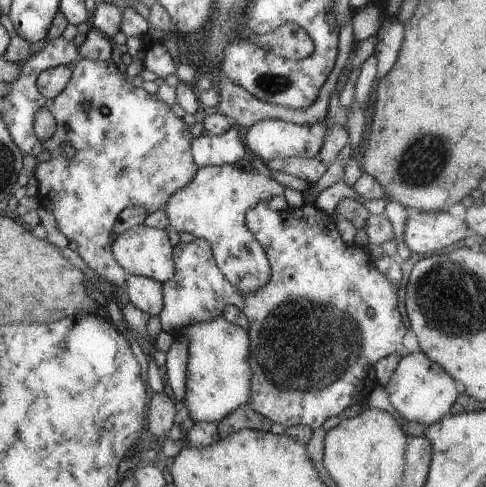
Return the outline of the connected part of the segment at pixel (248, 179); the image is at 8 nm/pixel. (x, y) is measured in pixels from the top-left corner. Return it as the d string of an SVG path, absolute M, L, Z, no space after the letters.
M234 163L199 167L194 178L170 197L164 209L170 229L206 239L224 278L241 293L250 293L269 282L271 266L264 247L246 226L245 214L260 201L268 203L273 196L280 196L284 189L270 177Z

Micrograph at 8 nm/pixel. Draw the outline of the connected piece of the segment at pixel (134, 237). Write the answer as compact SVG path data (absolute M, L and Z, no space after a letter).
M144 223L133 226L119 234L111 249L116 262L132 275L151 278L164 284L175 271L173 246L168 238L168 229L148 227Z

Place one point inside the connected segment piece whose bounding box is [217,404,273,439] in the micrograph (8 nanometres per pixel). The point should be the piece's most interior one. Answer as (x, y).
(243, 417)

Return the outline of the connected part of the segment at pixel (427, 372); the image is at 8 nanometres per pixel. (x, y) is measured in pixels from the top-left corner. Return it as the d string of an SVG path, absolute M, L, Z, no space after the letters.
M423 352L408 353L403 356L398 362L391 382L388 382L385 387L390 404L403 418L425 425L438 422L445 414L448 414L459 395L456 390L456 381Z

